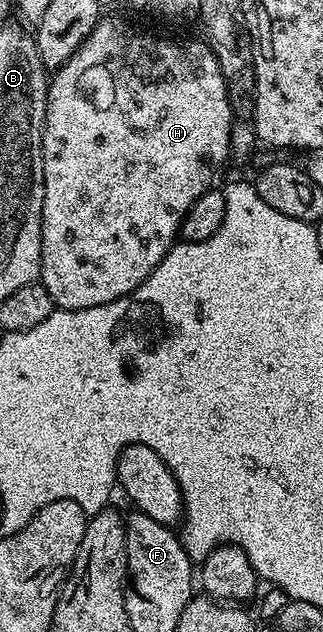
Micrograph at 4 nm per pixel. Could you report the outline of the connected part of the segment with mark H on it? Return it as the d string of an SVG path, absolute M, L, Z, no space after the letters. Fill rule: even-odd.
M103 17L78 51L58 70L53 71L46 91L46 124L42 127L44 164L44 208L42 209L42 273L40 281L59 310L83 310L125 298L162 263L180 234L182 218L205 190L211 189L214 169L231 157L230 127L232 111L220 64L205 41L177 42L157 38L129 26L122 18Z

